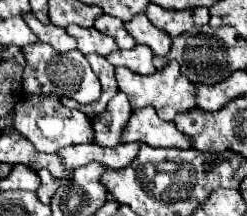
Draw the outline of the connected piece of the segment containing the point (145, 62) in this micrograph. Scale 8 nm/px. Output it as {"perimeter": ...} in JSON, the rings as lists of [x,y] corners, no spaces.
{"perimeter":[[[139,44],[131,50],[115,50],[111,56],[105,56],[113,66],[125,66],[137,74],[153,74],[153,52],[145,44]]]}

